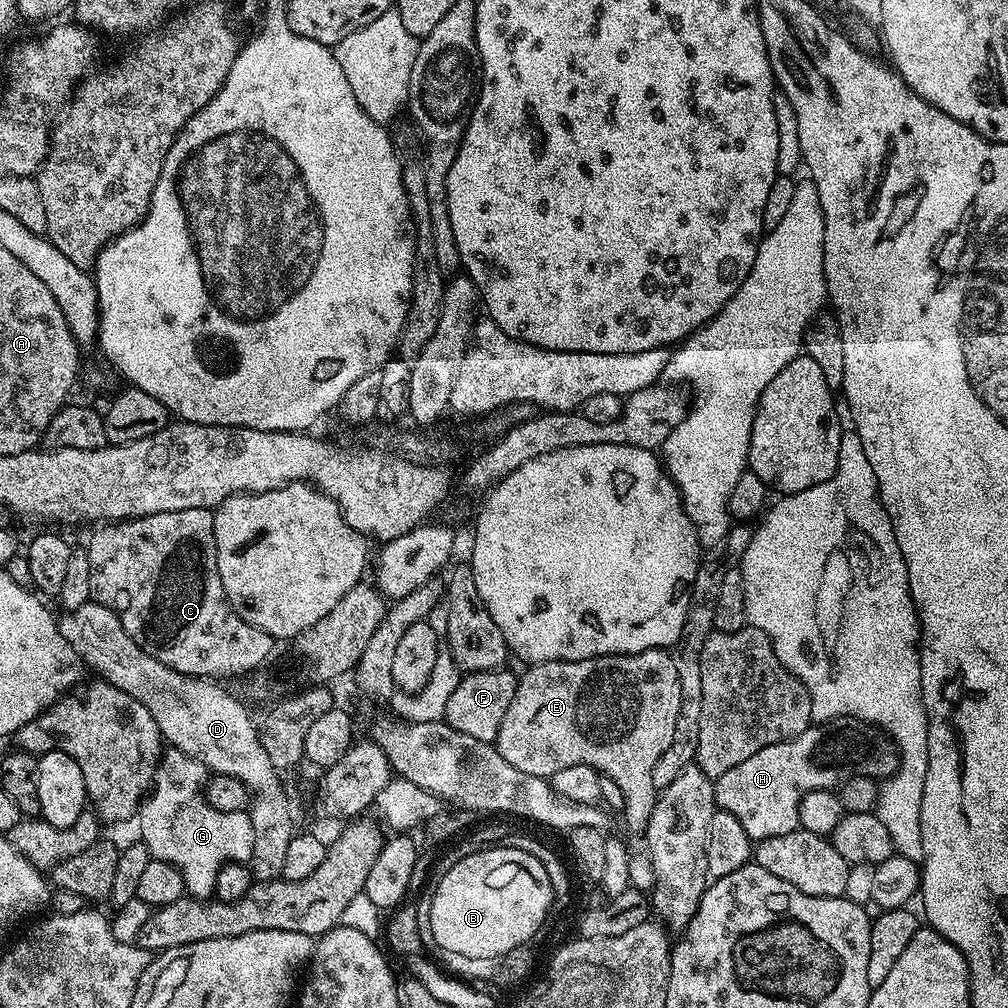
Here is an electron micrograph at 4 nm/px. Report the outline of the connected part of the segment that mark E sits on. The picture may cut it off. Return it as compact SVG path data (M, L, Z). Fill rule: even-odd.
M651 648L645 652L633 652L626 656L591 656L588 660L546 660L543 664L532 664L517 679L514 698L506 710L506 716L502 718L502 726L498 730L494 741L498 754L510 762L520 772L531 776L543 776L551 778L558 774L558 770L564 770L566 766L589 764L597 772L608 777L617 784L619 790L625 796L625 806L622 817L634 831L643 833L650 822L650 814L656 805L658 789L654 786L654 765L658 758L672 744L674 738L674 722L678 722L678 706L680 705L680 687L678 686L678 670L674 670L674 658L671 651L662 648Z

